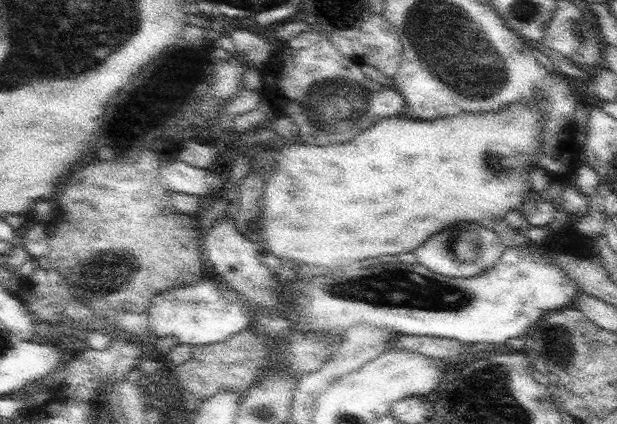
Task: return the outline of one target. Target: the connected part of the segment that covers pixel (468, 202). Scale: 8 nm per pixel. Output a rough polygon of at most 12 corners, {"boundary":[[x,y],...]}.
{"boundary":[[538,105],[276,144],[283,260],[414,252],[530,197]]}

